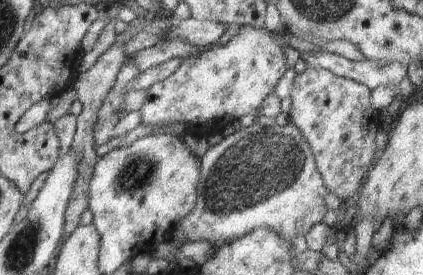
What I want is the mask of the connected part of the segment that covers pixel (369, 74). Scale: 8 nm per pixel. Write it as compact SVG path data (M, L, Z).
M321 50L319 54L302 53L307 66L329 69L337 76L345 77L364 84L372 91L378 86L399 86L407 76L407 67L400 62L383 63L364 59L362 62L351 61L337 53L328 53Z

